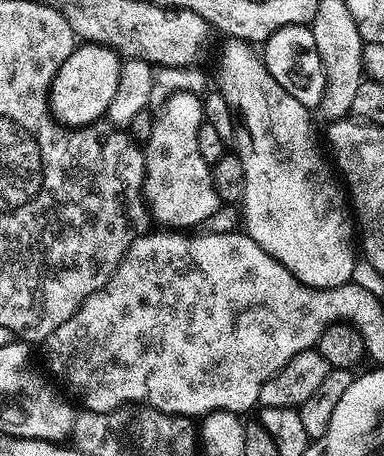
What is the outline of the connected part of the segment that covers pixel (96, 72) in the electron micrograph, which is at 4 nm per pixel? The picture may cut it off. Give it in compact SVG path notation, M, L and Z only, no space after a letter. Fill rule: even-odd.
M87 42L74 47L71 57L59 65L59 73L55 73L49 87L49 109L53 118L67 127L85 127L98 122L108 112L111 97L115 97L122 62L121 56L110 47Z

